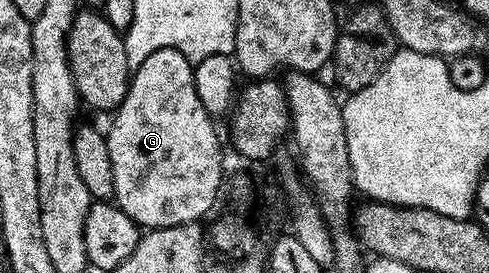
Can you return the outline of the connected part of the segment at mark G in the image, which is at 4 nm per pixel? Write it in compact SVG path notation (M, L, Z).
M178 49L151 51L151 55L142 58L140 67L132 70L127 95L107 128L105 142L115 175L115 204L145 231L200 222L200 217L207 216L216 203L221 189L221 141L213 126L214 118L200 102L194 66Z

